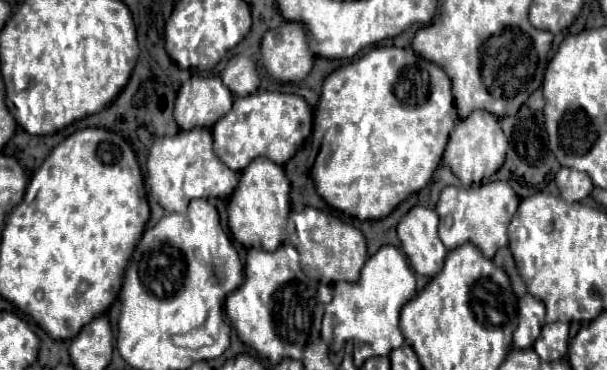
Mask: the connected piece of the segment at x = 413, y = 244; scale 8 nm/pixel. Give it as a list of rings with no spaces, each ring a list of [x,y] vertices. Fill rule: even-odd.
[[[412,207],[398,223],[398,239],[418,275],[434,277],[444,265],[448,249],[438,237],[438,213],[430,207]]]

